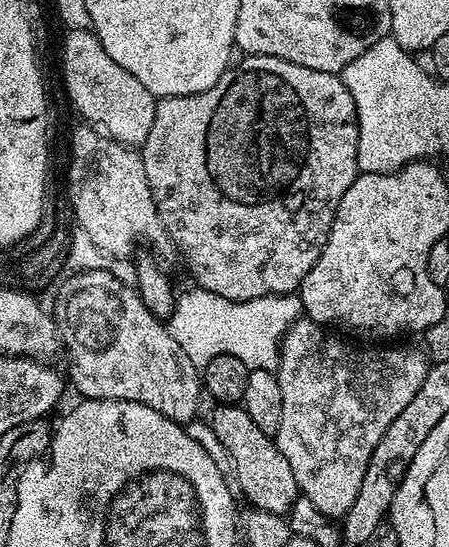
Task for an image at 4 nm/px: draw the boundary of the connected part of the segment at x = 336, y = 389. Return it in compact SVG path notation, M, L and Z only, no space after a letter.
M300 319L287 328L279 345L277 370L281 383L281 427L273 440L293 470L301 496L326 517L341 519L353 505L353 499L357 499L357 491L361 491L361 479L365 479L373 447L381 443L381 435L401 415L409 399L421 391L429 362L426 352L419 347L391 343L388 349L358 349L331 333L334 332L310 319Z

